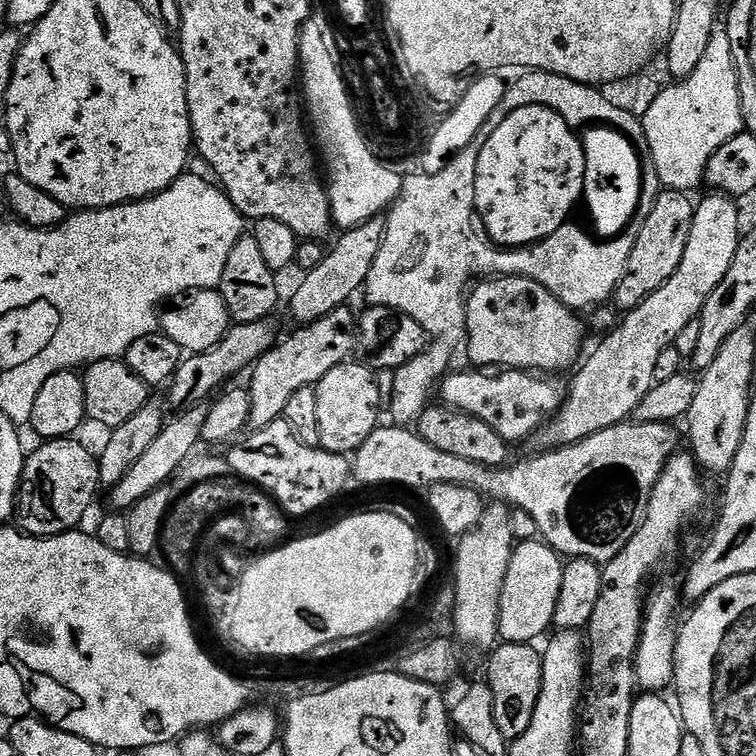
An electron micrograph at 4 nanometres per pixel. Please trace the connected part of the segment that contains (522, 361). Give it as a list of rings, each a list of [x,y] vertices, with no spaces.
[[[498,276],[481,279],[467,293],[466,303],[466,349],[469,358],[476,363],[473,365],[481,369],[488,370],[491,364],[500,364],[496,366],[504,370],[556,374],[552,372],[564,372],[568,367],[571,369],[581,359],[584,328],[576,317],[579,315],[558,302],[546,286],[530,278]]]

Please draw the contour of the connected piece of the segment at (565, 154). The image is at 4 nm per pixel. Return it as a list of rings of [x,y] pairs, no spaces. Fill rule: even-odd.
[[[546,106],[519,108],[482,146],[476,175],[476,214],[493,244],[523,248],[538,243],[554,233],[553,228],[576,199],[581,177],[588,172],[580,148],[562,120],[562,114]]]

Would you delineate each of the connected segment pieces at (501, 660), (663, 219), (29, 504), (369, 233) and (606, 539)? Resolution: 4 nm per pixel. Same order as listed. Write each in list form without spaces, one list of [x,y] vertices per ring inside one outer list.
[[[507,642],[497,643],[490,655],[486,683],[490,694],[494,694],[494,723],[511,742],[526,734],[526,726],[530,726],[530,718],[534,718],[534,706],[538,706],[538,694],[542,690],[544,658],[539,647]]]
[[[661,191],[650,210],[650,218],[638,230],[638,238],[634,242],[634,250],[630,250],[630,258],[626,262],[626,270],[622,278],[618,278],[618,286],[614,290],[611,303],[621,313],[634,311],[654,290],[666,286],[670,278],[674,278],[674,270],[682,266],[682,254],[686,254],[686,242],[690,238],[690,226],[694,222],[696,204],[693,197],[686,192]]]
[[[65,438],[62,440],[46,440],[43,441],[39,446],[41,448],[36,448],[27,453],[24,469],[20,475],[20,490],[16,498],[16,511],[14,513],[15,523],[18,525],[21,532],[29,536],[57,536],[63,532],[71,532],[73,530],[79,529],[80,524],[84,520],[84,515],[88,512],[88,507],[96,500],[96,491],[101,491],[102,485],[100,483],[100,461],[84,444],[79,444],[79,439],[76,438]]]
[[[379,215],[358,226],[341,231],[335,237],[336,245],[327,249],[326,255],[318,266],[303,273],[304,281],[292,292],[292,301],[288,308],[297,321],[297,325],[312,324],[318,318],[330,314],[335,308],[343,308],[356,291],[363,289],[368,282],[370,266],[378,258],[378,250],[384,237],[385,217]]]
[[[625,422],[577,444],[541,451],[541,456],[532,456],[521,464],[484,468],[478,462],[430,446],[411,427],[384,427],[377,426],[354,454],[355,479],[357,476],[364,484],[401,484],[421,490],[436,484],[472,488],[485,498],[503,500],[512,508],[526,510],[534,518],[544,543],[561,557],[590,558],[601,566],[613,560],[638,534],[650,494],[668,459],[676,455],[682,444],[681,433],[679,436],[672,424]]]

